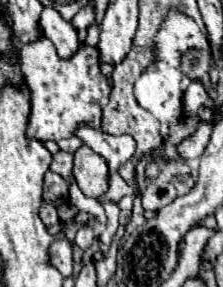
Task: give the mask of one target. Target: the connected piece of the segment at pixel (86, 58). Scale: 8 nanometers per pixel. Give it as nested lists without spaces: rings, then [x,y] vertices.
[[[41,38],[21,48],[21,70],[25,84],[31,88],[31,116],[27,126],[29,138],[39,142],[71,138],[79,122],[89,122],[93,128],[99,128],[101,110],[109,102],[111,86],[99,70],[97,48],[85,48],[81,44],[69,60],[61,60],[53,48],[53,42]]]

